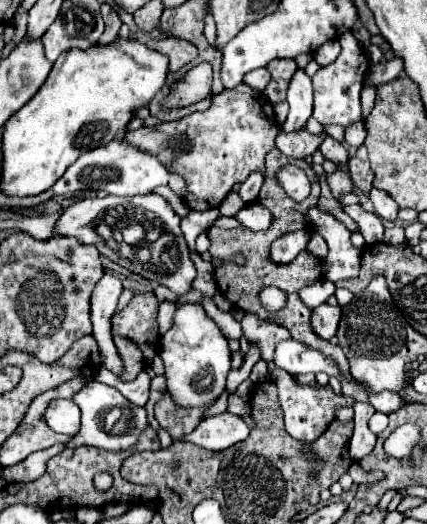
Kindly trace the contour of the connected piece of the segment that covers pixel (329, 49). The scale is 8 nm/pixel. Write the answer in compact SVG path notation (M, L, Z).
M332 40L332 42L326 42L326 46L320 46L316 52L314 52L314 60L320 64L320 66L326 66L326 64L332 64L340 54L340 44L338 40Z

